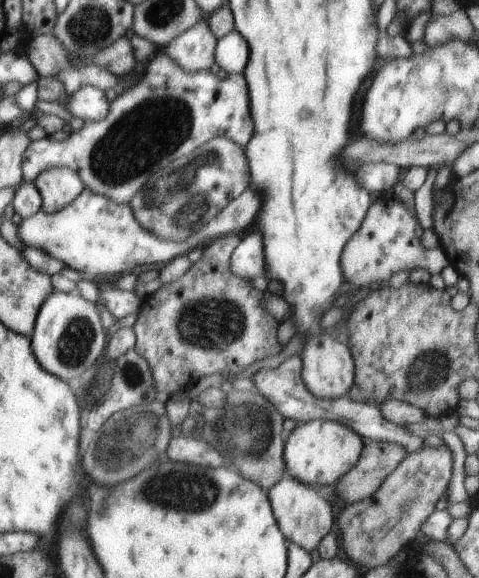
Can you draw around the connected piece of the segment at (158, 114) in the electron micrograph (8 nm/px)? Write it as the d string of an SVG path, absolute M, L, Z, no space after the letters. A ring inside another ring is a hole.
M159 50L148 61L141 79L124 89L123 93L110 103L105 119L85 122L78 131L69 133L67 139L62 141L48 137L32 141L23 156L23 181L33 182L42 171L66 167L75 170L84 187L89 186L92 192L105 196L116 204L129 204L156 169L166 168L209 140L225 137L242 148L249 143L249 139L253 137L253 121L249 115L249 97L245 81L243 74L219 77L210 69L195 73L186 72L165 50Z

